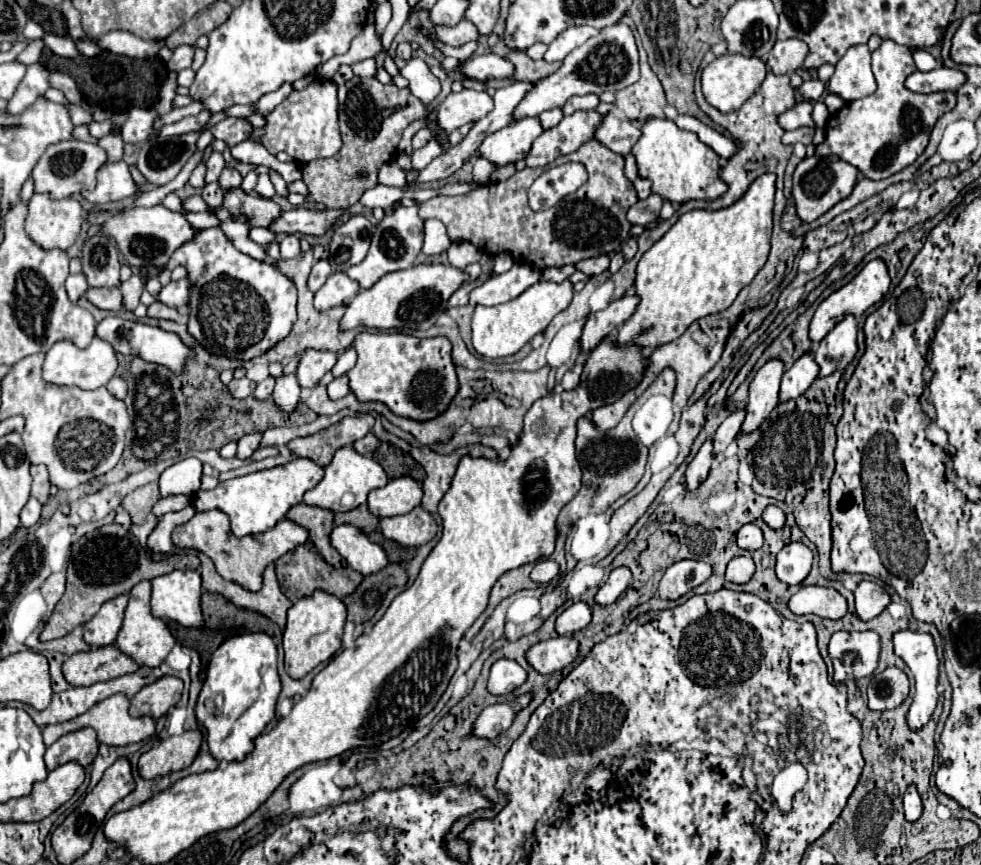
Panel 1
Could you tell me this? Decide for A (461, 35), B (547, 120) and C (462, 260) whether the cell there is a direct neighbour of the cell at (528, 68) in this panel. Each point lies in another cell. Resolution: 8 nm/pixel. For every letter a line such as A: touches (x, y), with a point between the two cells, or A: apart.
A: apart
B: apart
C: apart

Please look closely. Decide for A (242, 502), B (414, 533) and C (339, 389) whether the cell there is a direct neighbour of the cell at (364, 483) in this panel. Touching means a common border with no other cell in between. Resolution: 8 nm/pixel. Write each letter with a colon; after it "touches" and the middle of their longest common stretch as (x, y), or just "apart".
A: touches (314, 486)
B: apart
C: apart

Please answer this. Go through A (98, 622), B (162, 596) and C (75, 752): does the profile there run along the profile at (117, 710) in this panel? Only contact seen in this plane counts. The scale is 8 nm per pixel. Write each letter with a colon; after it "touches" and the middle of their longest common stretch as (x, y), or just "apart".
A: apart
B: apart
C: touches (78, 730)

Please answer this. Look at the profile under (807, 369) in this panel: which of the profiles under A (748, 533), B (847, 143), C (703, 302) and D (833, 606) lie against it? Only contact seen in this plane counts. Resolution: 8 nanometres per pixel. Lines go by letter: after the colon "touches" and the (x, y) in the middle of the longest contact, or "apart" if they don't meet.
A: apart
B: apart
C: apart
D: apart

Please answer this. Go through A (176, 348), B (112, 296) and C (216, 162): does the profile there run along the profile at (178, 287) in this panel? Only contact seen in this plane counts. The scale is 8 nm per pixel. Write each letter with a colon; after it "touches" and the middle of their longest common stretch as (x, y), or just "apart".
A: apart
B: apart
C: apart

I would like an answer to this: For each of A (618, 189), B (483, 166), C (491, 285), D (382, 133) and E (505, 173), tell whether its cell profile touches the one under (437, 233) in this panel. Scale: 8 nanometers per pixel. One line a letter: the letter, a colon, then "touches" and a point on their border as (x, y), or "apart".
A: touches (444, 225)
B: apart
C: apart
D: apart
E: apart

